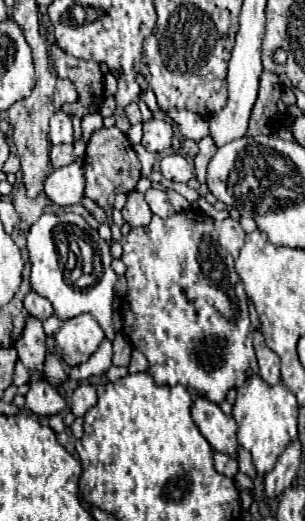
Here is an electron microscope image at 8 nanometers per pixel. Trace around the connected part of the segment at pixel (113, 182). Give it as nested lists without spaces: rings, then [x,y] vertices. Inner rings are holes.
[[[103,127],[91,135],[87,143],[87,151],[85,151],[83,171],[85,171],[85,197],[93,199],[99,207],[103,207],[107,215],[111,215],[113,211],[115,197],[119,193],[129,193],[141,177],[139,159],[129,139],[125,137],[125,133],[121,133],[117,127],[111,127],[111,129]]]

